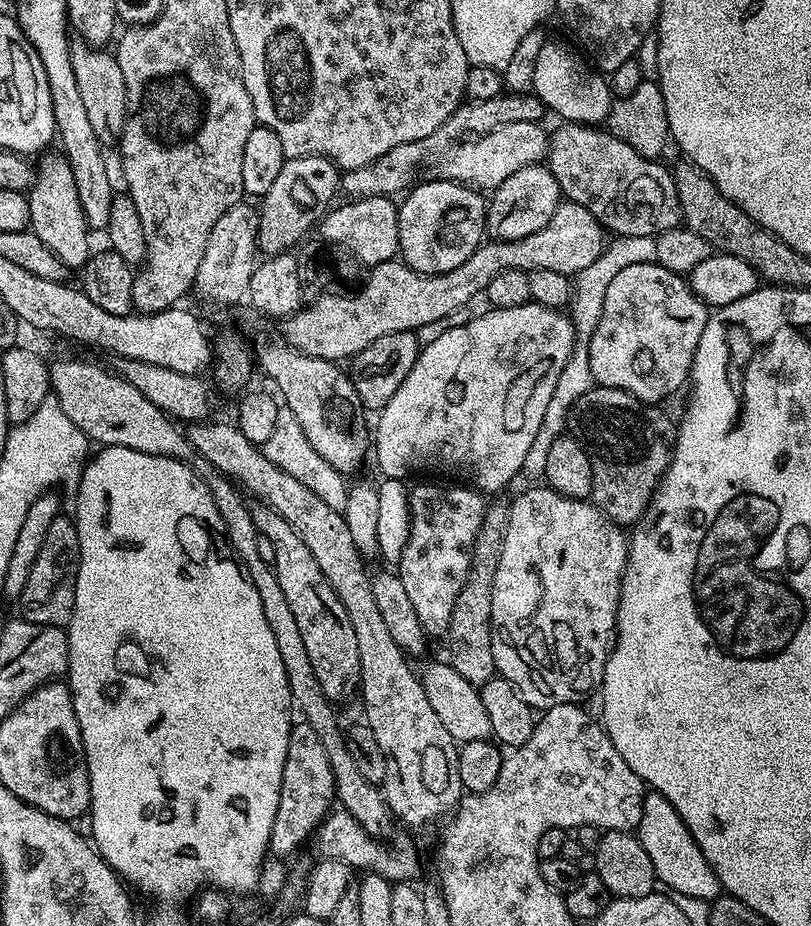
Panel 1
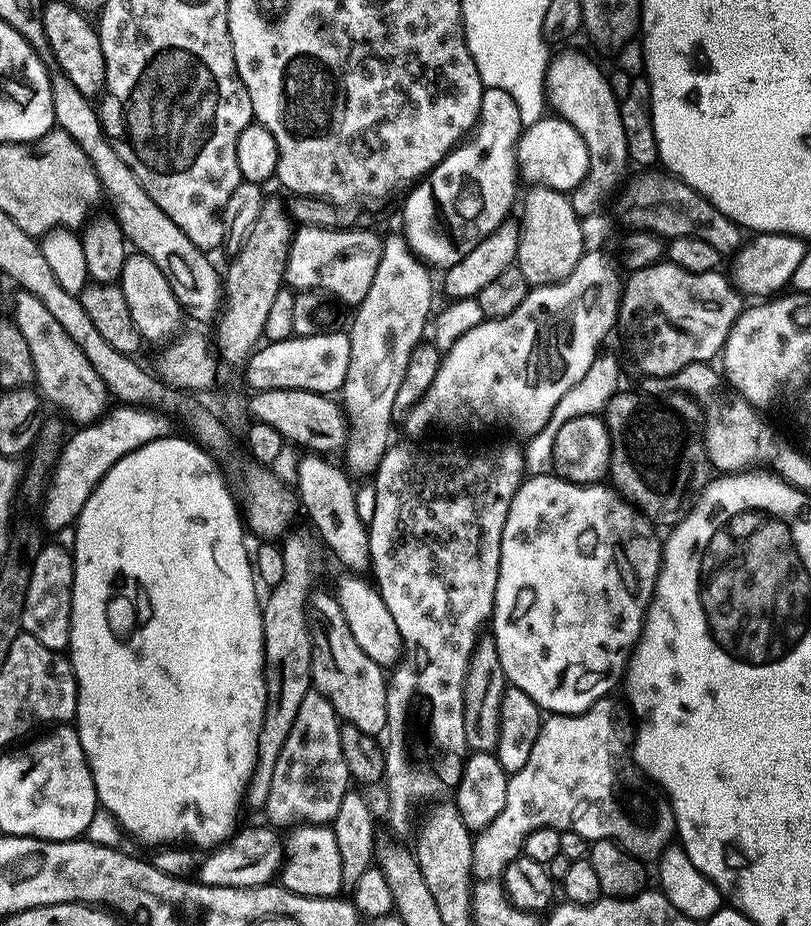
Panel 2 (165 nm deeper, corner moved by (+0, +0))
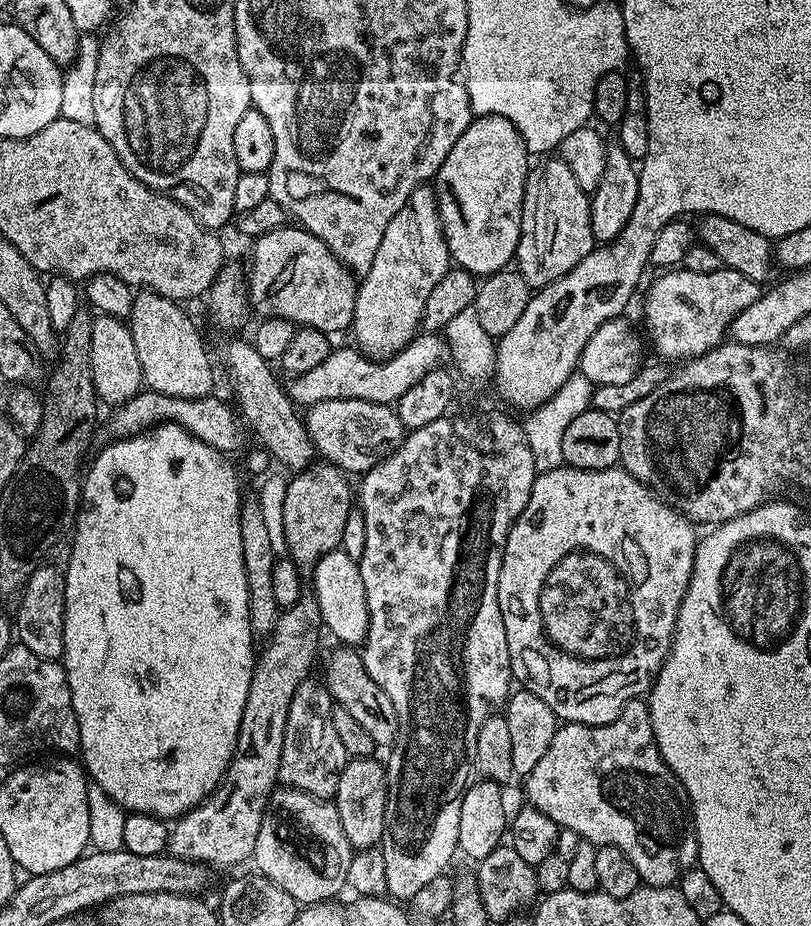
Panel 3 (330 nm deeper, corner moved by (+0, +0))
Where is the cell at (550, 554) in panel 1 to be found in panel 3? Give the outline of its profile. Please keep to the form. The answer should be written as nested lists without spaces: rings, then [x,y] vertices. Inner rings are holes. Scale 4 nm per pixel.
[[[561,466],[537,475],[534,486],[530,490],[530,502],[526,502],[522,514],[518,514],[518,518],[513,522],[510,534],[506,538],[504,561],[502,562],[502,570],[498,574],[498,606],[502,610],[502,626],[506,626],[506,642],[510,650],[510,666],[512,667],[513,677],[519,683],[521,680],[524,683],[521,685],[527,691],[538,694],[538,698],[542,698],[542,702],[546,702],[546,706],[550,706],[550,710],[554,710],[557,721],[570,724],[609,724],[612,720],[620,717],[620,712],[628,705],[630,700],[643,697],[651,689],[653,682],[656,681],[656,675],[660,672],[660,667],[664,665],[664,660],[668,657],[668,652],[672,648],[672,635],[676,629],[678,610],[682,606],[682,598],[686,594],[688,583],[692,577],[694,554],[696,553],[696,545],[698,543],[698,535],[696,536],[695,530],[697,531],[693,521],[689,520],[684,513],[677,511],[676,508],[672,508],[665,500],[661,500],[651,488],[647,488],[642,482],[638,482],[638,478],[631,476],[622,467],[604,468],[601,472],[595,472],[594,470],[582,470],[581,468]]]

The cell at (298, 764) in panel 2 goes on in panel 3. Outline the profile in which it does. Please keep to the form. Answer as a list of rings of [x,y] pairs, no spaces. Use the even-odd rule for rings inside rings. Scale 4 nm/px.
[[[317,677],[304,679],[290,702],[287,714],[286,738],[283,739],[282,762],[279,764],[279,783],[300,789],[320,799],[333,799],[342,770],[350,757],[335,731],[333,710],[336,707],[327,685]]]

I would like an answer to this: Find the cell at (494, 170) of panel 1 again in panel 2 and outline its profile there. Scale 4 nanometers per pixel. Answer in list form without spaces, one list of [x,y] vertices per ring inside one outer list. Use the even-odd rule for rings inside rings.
[[[552,114],[538,122],[527,125],[521,131],[516,143],[516,167],[521,181],[541,188],[553,188],[565,194],[571,194],[586,178],[588,152],[586,143],[568,121]]]

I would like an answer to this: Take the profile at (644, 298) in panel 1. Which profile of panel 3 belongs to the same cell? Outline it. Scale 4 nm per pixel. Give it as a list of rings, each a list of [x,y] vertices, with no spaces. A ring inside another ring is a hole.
[[[683,266],[677,267],[675,270],[664,270],[659,273],[660,277],[657,278],[656,281],[653,282],[652,285],[649,286],[648,288],[648,293],[645,294],[644,296],[644,328],[646,331],[648,331],[648,336],[650,339],[652,339],[652,344],[654,347],[656,347],[656,352],[660,356],[669,356],[670,359],[676,360],[672,362],[678,362],[681,361],[683,358],[691,358],[694,356],[705,356],[705,354],[710,351],[712,348],[717,348],[720,343],[729,335],[730,329],[732,327],[732,320],[735,316],[738,314],[742,314],[742,310],[746,310],[746,306],[751,306],[755,300],[760,296],[760,293],[762,291],[761,285],[757,283],[757,281],[751,280],[750,278],[746,278],[746,274],[738,274],[738,270],[730,270],[729,268],[726,267],[721,267],[718,270],[714,270],[710,274],[694,274],[692,271],[689,270],[689,268],[685,268]]]

